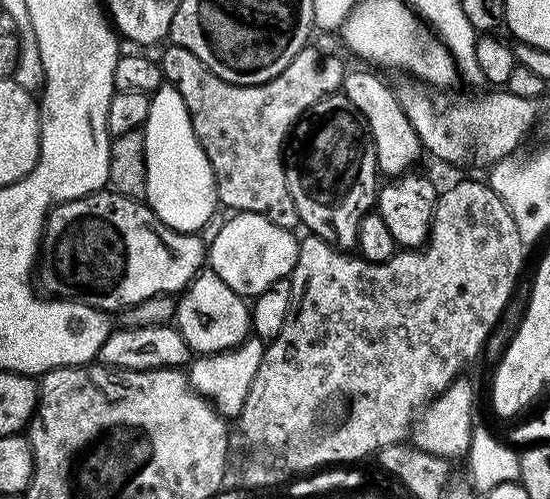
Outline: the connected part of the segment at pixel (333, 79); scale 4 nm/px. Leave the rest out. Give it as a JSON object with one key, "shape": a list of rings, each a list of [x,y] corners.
{"shape":[[[172,44],[164,52],[164,57],[159,57],[158,63],[163,79],[182,94],[182,102],[186,102],[186,110],[190,114],[190,122],[194,126],[194,134],[206,154],[206,158],[212,167],[212,173],[216,179],[216,199],[221,205],[224,204],[233,213],[253,212],[262,214],[274,226],[282,226],[289,230],[295,229],[300,224],[300,215],[294,206],[294,198],[290,198],[290,186],[286,182],[286,144],[284,139],[289,139],[290,133],[295,129],[296,123],[303,117],[305,112],[314,106],[322,98],[331,96],[341,91],[346,75],[346,67],[340,61],[339,55],[331,56],[322,54],[309,46],[303,48],[270,82],[265,84],[231,84],[218,74],[214,74],[190,50],[182,46]]]}

